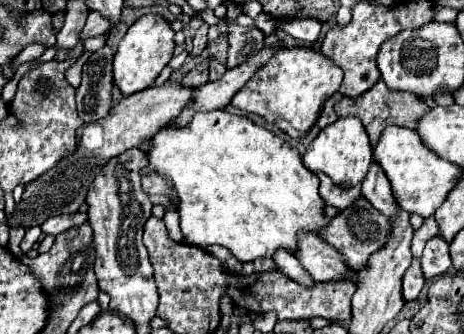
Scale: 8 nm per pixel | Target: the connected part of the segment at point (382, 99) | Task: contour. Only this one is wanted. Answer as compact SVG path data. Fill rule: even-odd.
M379 81L377 85L373 85L365 95L357 97L357 99L351 99L351 97L343 97L339 101L339 105L335 105L335 113L339 117L347 117L347 115L355 115L361 119L369 139L371 139L371 145L375 147L385 125L387 123L399 123L399 125L405 125L409 129L415 129L415 125L419 123L419 117L423 117L423 113L427 113L429 107L425 101L421 101L419 97L411 95L411 93L403 93L403 91L393 91L393 89L387 89L387 85L383 85L383 81ZM397 109L405 109L405 117L399 117ZM405 119L405 121L403 121Z

